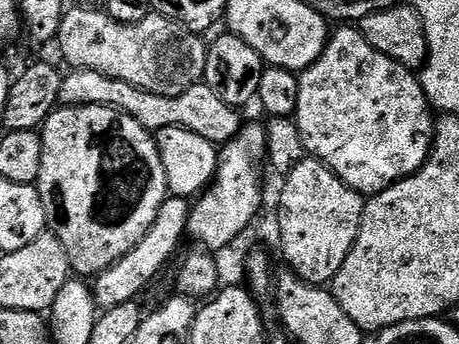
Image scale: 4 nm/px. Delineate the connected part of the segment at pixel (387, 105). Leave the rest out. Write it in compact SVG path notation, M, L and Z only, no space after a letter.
M353 25L338 26L336 30L330 34L328 43L322 49L321 56L319 56L306 71L300 72L299 103L297 105L295 118L299 133L303 137L303 145L305 146L306 152L308 152L312 158L319 160L323 165L331 168L348 187L355 189L359 194L366 197L378 195L381 191L385 191L401 179L407 178L408 175L414 175L415 172L425 164L429 156L429 150L433 148L435 115L429 106L429 98L423 93L420 78L418 78L410 68L399 65L391 57L379 53L379 49L372 47L372 45L363 38L360 30Z

